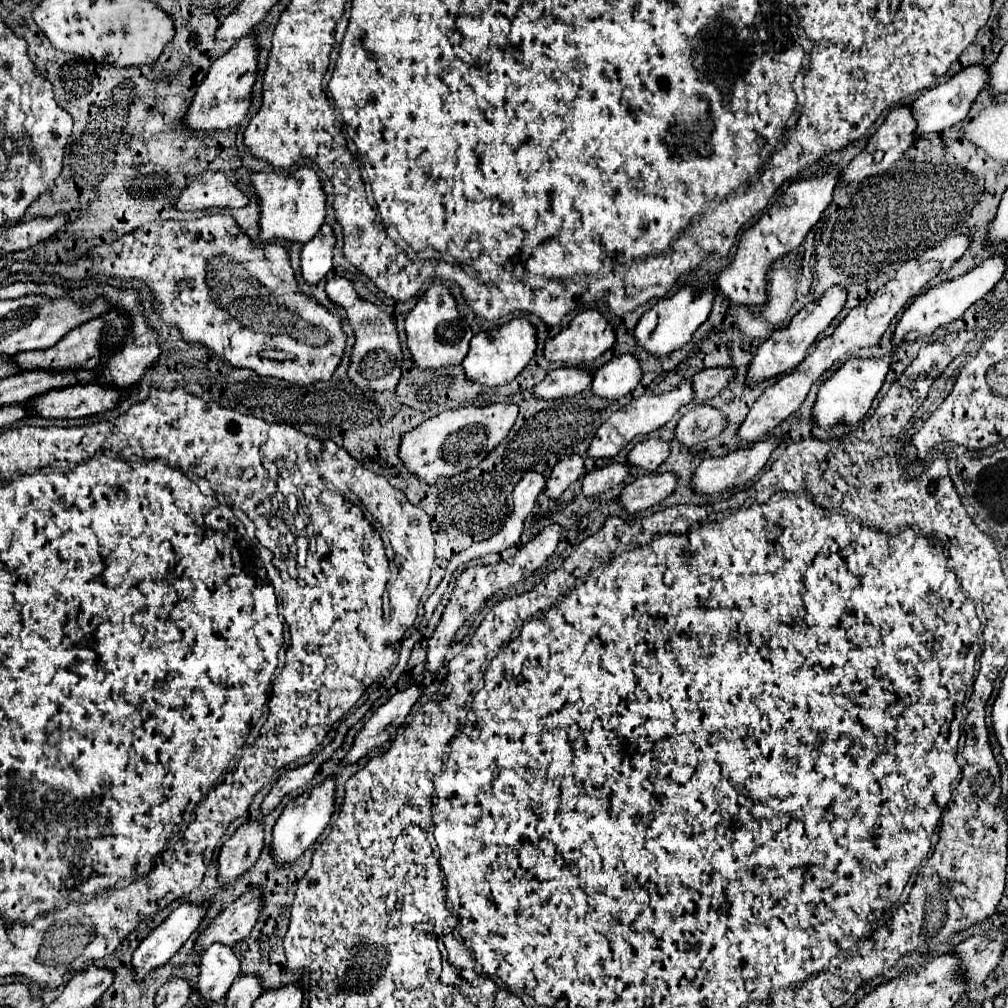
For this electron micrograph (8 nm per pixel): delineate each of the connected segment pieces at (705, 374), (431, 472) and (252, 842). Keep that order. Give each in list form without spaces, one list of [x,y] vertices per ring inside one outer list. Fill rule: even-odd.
[[[703,369],[691,377],[693,401],[701,403],[715,397],[733,377],[731,369]]]
[[[495,403],[489,407],[463,407],[463,409],[443,411],[443,413],[435,415],[433,419],[423,421],[419,427],[407,431],[401,437],[399,459],[405,463],[409,473],[415,475],[421,483],[435,485],[441,479],[455,477],[459,473],[459,469],[461,469],[461,473],[465,473],[465,471],[477,467],[493,451],[493,447],[497,447],[507,437],[515,419],[517,419],[517,405],[503,405],[503,403]]]
[[[259,823],[241,825],[229,841],[221,847],[217,881],[231,885],[245,871],[249,871],[263,849],[263,827]]]

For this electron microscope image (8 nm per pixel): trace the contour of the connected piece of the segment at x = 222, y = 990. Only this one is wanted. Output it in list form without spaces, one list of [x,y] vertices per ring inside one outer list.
[[[213,943],[213,947],[209,947],[209,951],[201,955],[195,991],[203,1001],[215,1003],[227,995],[237,975],[239,975],[239,959],[235,957],[233,949],[221,943]]]

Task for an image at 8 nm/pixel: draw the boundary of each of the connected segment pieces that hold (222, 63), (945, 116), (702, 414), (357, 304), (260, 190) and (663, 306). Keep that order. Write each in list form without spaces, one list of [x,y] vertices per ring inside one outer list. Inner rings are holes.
[[[251,37],[239,39],[223,57],[215,59],[207,77],[199,83],[193,103],[185,115],[185,125],[193,131],[227,131],[237,127],[251,105],[251,89],[257,73],[257,45]]]
[[[967,67],[967,69],[959,71],[955,77],[951,77],[947,83],[937,85],[937,87],[921,93],[921,97],[911,103],[911,115],[917,123],[917,129],[915,129],[913,137],[919,139],[923,135],[937,133],[937,131],[943,131],[943,129],[949,129],[953,125],[961,123],[967,117],[967,111],[969,111],[971,103],[975,101],[977,93],[985,87],[985,83],[987,83],[987,69]]]
[[[697,405],[689,413],[685,413],[677,427],[675,427],[675,439],[681,445],[695,445],[701,441],[707,441],[711,437],[717,437],[725,427],[725,417],[711,405]]]
[[[333,277],[327,281],[325,287],[329,301],[337,307],[341,307],[355,331],[355,345],[351,351],[351,363],[347,377],[349,381],[363,389],[363,391],[395,391],[395,385],[401,377],[401,347],[399,347],[399,337],[393,319],[377,309],[373,303],[367,303],[359,299],[355,293],[353,285],[345,277]]]
[[[309,167],[297,169],[295,175],[277,173],[251,173],[251,187],[259,197],[259,241],[287,239],[307,243],[313,239],[325,219],[325,193],[317,173]]]
[[[683,285],[673,297],[661,299],[657,305],[653,305],[647,313],[641,315],[641,319],[633,331],[633,337],[635,337],[637,345],[641,349],[645,349],[649,355],[665,357],[665,355],[685,347],[691,341],[695,329],[707,319],[711,305],[713,305],[713,287],[701,289],[701,293],[697,293],[691,285]]]

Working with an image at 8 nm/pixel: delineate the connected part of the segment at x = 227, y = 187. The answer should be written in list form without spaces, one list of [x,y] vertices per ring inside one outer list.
[[[203,173],[193,179],[177,201],[179,211],[199,211],[199,209],[229,209],[245,207],[247,197],[237,189],[237,185],[223,173]]]

